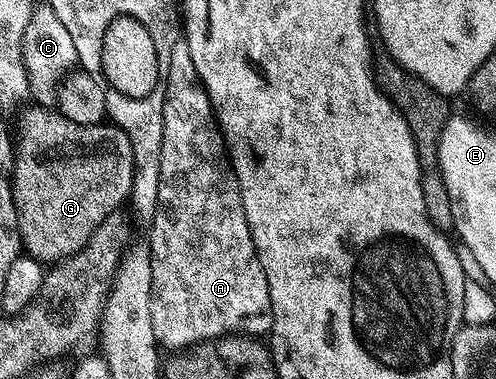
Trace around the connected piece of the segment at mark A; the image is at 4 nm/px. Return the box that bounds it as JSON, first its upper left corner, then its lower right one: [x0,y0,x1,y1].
[147,45,273,348]

